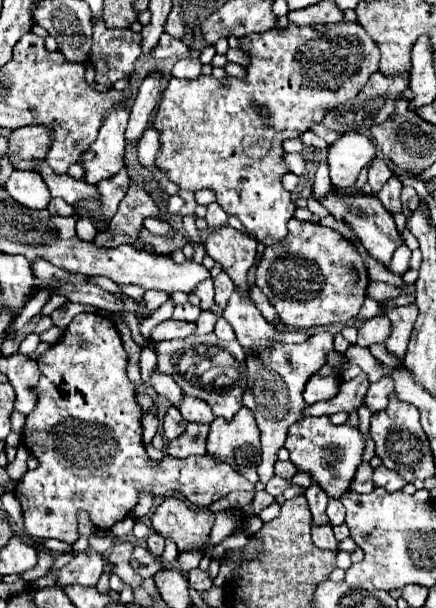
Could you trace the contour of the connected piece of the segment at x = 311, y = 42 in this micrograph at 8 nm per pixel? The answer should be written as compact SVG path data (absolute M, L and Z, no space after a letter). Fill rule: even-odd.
M289 22L285 28L239 38L239 50L251 58L249 66L245 66L245 78L225 76L217 80L215 76L199 76L195 80L169 80L153 120L153 126L161 130L161 150L155 158L155 166L167 172L169 180L181 190L213 190L215 202L227 214L237 216L259 242L273 246L287 236L287 222L295 212L291 194L281 184L281 178L289 172L283 160L283 142L299 138L313 124L319 124L329 110L355 98L369 76L379 70L379 48L371 36L365 34L361 24L337 22L325 26L293 26ZM259 110L263 110L269 120L265 120Z

